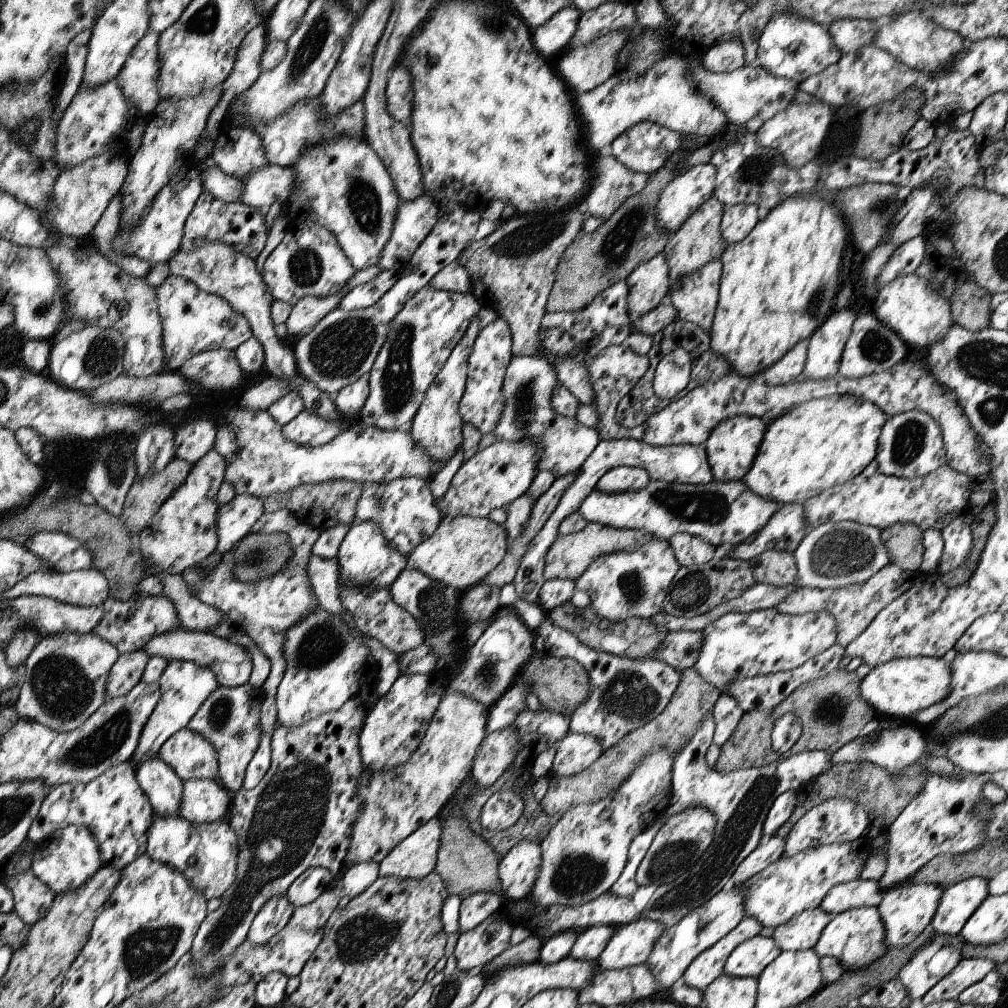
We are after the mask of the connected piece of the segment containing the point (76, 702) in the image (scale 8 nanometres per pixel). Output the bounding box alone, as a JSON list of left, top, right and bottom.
[14,631,120,732]

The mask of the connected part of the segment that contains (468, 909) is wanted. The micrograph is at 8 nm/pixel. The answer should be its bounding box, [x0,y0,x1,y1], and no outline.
[459,892,504,933]

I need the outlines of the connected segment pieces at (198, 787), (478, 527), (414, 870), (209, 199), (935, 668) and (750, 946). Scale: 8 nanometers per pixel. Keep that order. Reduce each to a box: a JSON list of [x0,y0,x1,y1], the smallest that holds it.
[[181,780,230,823],[407,517,509,593],[379,818,441,878],[180,192,268,260],[861,655,951,719],[723,935,781,980]]

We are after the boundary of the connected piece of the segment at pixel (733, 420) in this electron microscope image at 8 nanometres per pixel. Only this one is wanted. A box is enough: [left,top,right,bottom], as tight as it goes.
[704,415,767,481]

